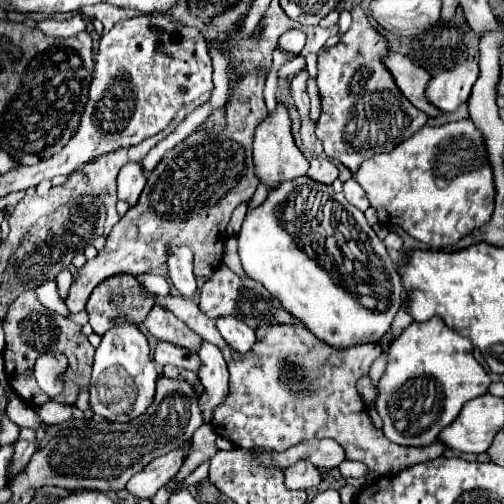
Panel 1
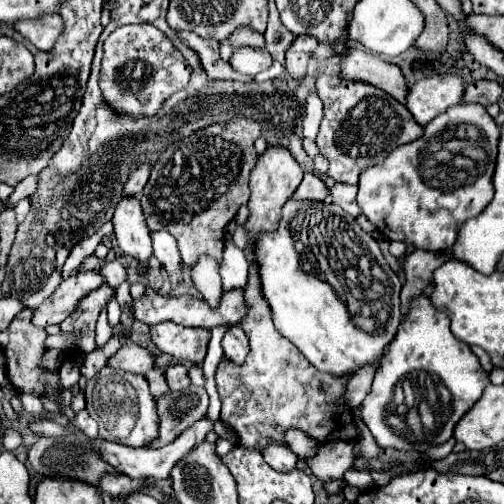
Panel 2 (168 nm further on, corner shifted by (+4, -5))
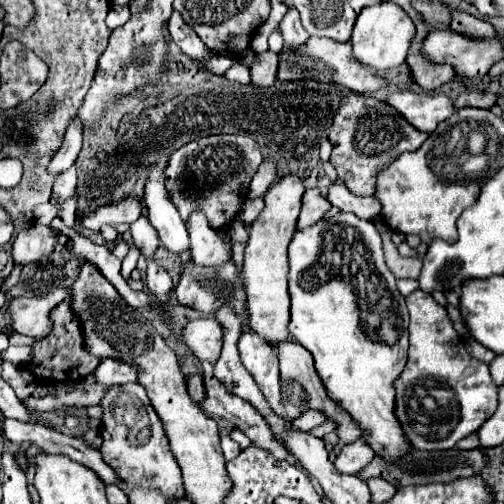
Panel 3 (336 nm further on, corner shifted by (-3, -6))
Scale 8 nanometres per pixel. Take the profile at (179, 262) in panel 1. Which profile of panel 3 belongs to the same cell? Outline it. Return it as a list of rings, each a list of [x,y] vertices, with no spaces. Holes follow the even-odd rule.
[[[151,164],[149,176],[143,188],[143,206],[147,208],[147,218],[157,230],[161,242],[171,254],[179,254],[189,248],[189,234],[179,216],[177,208],[171,202],[171,196],[165,188],[165,174],[159,164]]]

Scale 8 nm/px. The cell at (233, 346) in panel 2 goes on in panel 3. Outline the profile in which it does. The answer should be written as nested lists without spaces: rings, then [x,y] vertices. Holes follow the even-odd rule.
[[[243,332],[239,338],[239,354],[245,370],[253,376],[259,390],[263,392],[269,408],[279,418],[291,422],[303,414],[303,408],[289,406],[283,402],[281,384],[279,384],[279,364],[275,348],[253,332]]]

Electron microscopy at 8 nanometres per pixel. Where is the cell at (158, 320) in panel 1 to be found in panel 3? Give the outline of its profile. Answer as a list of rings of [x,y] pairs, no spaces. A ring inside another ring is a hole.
[[[199,318],[183,330],[183,342],[199,360],[215,364],[223,348],[223,328],[215,318]]]

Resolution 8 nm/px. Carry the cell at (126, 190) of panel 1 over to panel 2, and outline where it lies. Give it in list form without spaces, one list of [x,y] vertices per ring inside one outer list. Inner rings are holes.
[[[122,197],[116,205],[112,223],[120,249],[128,255],[134,255],[140,265],[146,265],[152,255],[152,245],[140,201],[136,197]]]

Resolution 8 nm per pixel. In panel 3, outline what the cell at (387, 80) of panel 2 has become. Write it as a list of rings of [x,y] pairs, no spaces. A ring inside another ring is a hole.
[[[311,36],[305,44],[297,48],[285,48],[279,52],[279,68],[277,68],[277,80],[317,80],[317,82],[333,82],[341,84],[351,92],[377,92],[387,86],[383,78],[373,76],[363,64],[359,64],[351,56],[351,44],[349,42],[335,42],[319,36]]]

